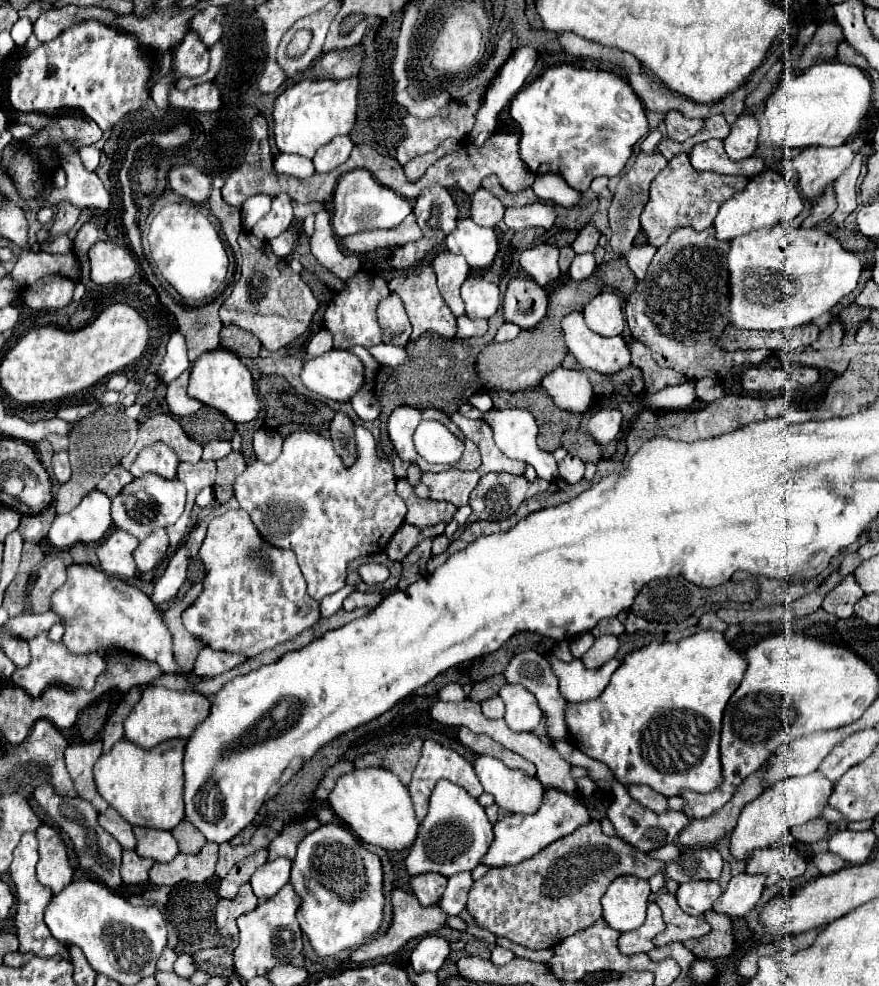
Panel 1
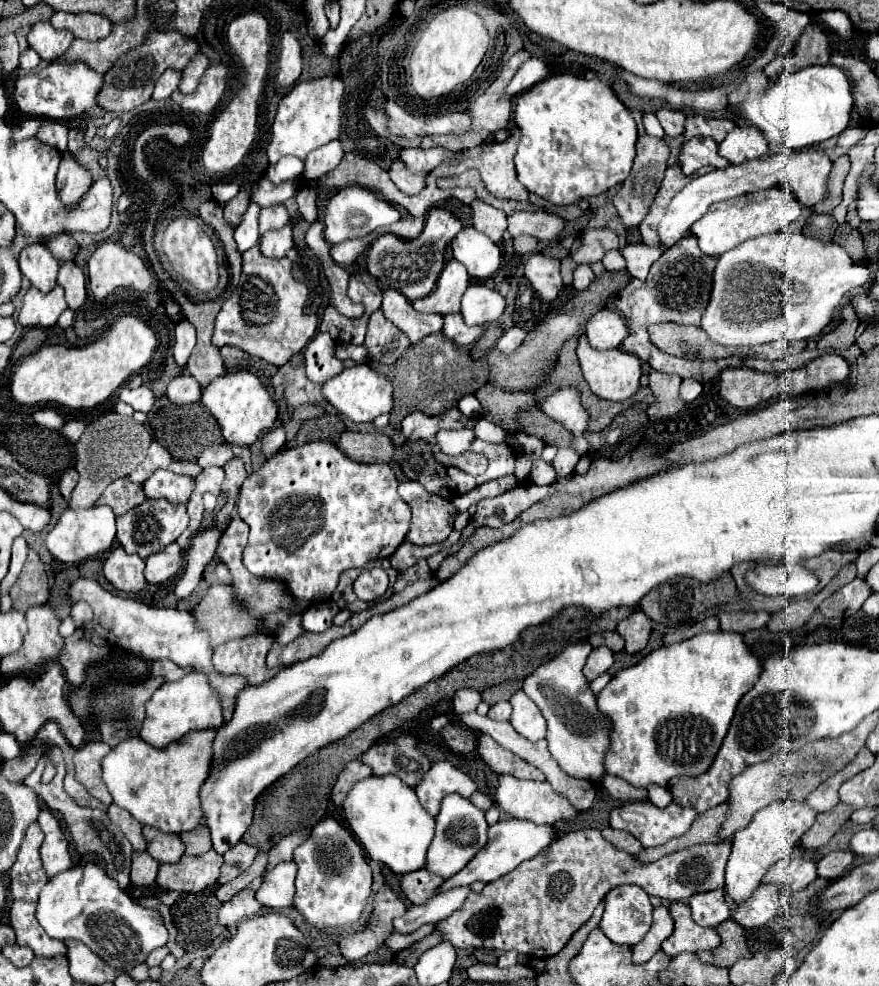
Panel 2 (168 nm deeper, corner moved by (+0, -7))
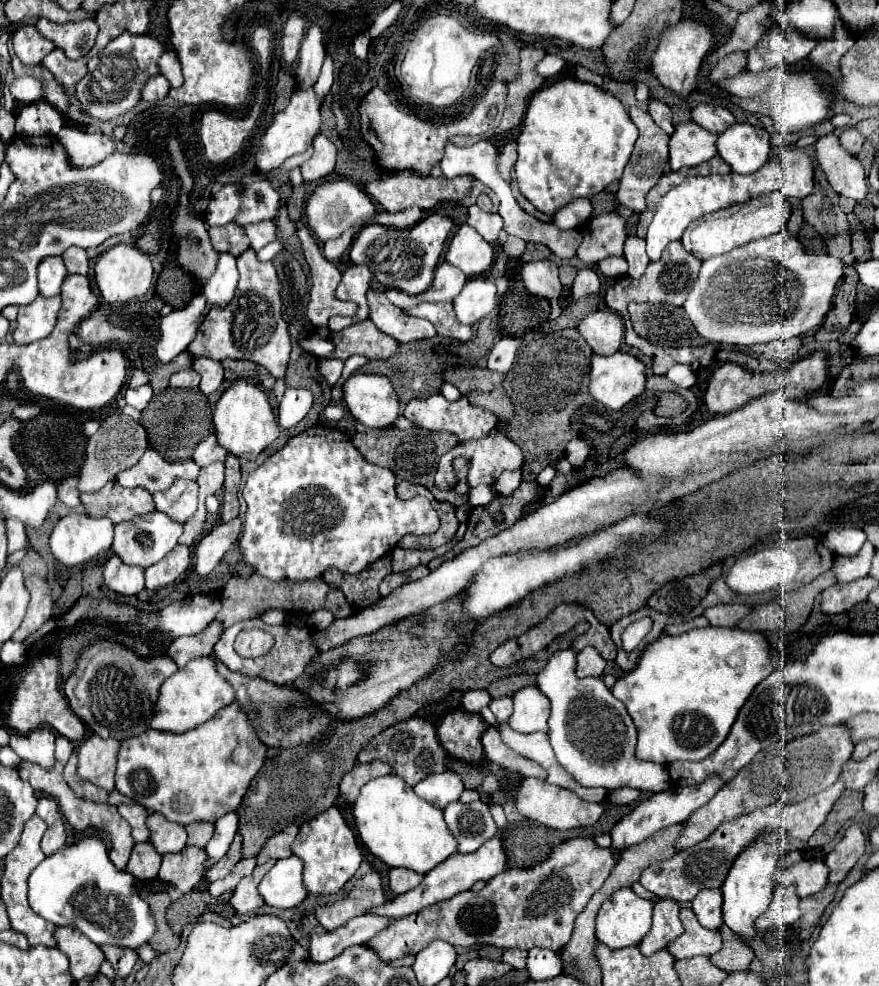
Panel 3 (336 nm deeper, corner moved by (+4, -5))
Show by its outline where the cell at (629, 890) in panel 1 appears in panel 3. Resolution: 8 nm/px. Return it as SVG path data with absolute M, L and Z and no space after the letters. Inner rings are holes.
M631 888L617 890L597 914L597 940L609 948L639 944L651 930L651 910L653 904L639 898Z

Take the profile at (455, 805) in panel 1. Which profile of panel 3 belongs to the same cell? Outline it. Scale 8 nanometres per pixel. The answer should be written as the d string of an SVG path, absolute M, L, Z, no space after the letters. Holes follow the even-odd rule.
M481 800L471 804L451 802L443 812L445 812L447 826L459 840L461 854L479 850L485 844L485 840L497 834L497 826L491 818L489 806Z

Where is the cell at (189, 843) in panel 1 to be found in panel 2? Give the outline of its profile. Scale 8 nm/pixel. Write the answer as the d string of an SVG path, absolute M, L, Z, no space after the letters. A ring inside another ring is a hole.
M199 824L197 828L193 828L191 832L183 832L181 840L185 844L185 854L191 856L199 856L203 852L211 850L211 838L209 838L209 830L207 826Z

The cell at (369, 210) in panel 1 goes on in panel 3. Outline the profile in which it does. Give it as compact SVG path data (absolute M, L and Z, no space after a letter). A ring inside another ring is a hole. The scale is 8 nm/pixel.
M335 180L327 182L319 188L315 188L309 198L305 200L305 222L313 230L313 234L321 240L327 242L331 238L341 236L347 228L351 228L359 218L371 218L375 216L375 204L373 200L355 184L349 180Z

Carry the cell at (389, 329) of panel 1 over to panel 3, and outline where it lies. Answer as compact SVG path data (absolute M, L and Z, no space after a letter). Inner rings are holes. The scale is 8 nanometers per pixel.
M369 320L347 326L347 330L329 332L327 340L335 344L333 354L327 358L339 358L339 360L347 360L353 354L387 360L397 352L399 346L395 338L389 338L387 334L379 334L375 324Z

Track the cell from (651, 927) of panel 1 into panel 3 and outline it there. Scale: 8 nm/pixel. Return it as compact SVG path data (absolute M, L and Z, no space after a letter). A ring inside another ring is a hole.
M659 900L653 906L653 926L649 934L641 940L641 952L645 956L655 954L665 948L671 940L679 938L683 932L683 924L679 920L679 904L675 900Z

